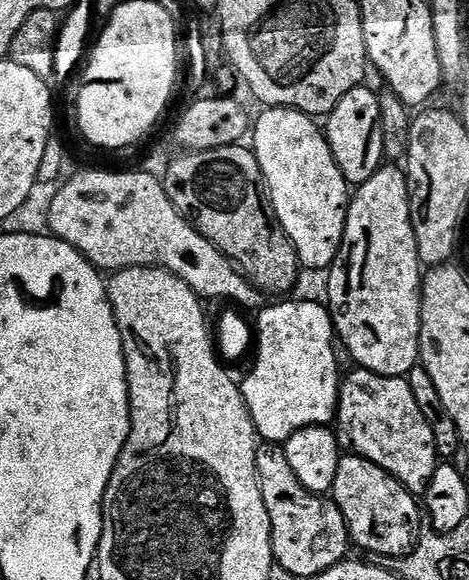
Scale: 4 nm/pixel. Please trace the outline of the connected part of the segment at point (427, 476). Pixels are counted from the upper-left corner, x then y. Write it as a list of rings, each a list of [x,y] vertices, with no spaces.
[[[353,368],[353,373],[340,382],[340,407],[336,411],[334,432],[341,444],[348,445],[353,454],[365,457],[378,467],[385,469],[391,477],[398,478],[413,495],[427,494],[430,479],[434,479],[434,471],[438,464],[436,440],[432,424],[422,415],[422,407],[418,407],[418,399],[414,399],[414,391],[410,383],[403,377],[383,377],[369,369]]]

